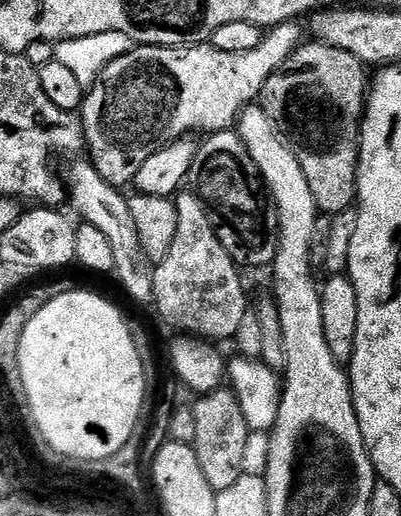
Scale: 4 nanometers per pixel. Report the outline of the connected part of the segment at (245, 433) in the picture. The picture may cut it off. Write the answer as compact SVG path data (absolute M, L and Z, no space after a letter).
M218 387L195 400L192 407L196 414L196 438L192 447L204 478L208 478L208 486L217 494L228 490L244 474L244 446L248 446L251 430L236 394L229 387Z

